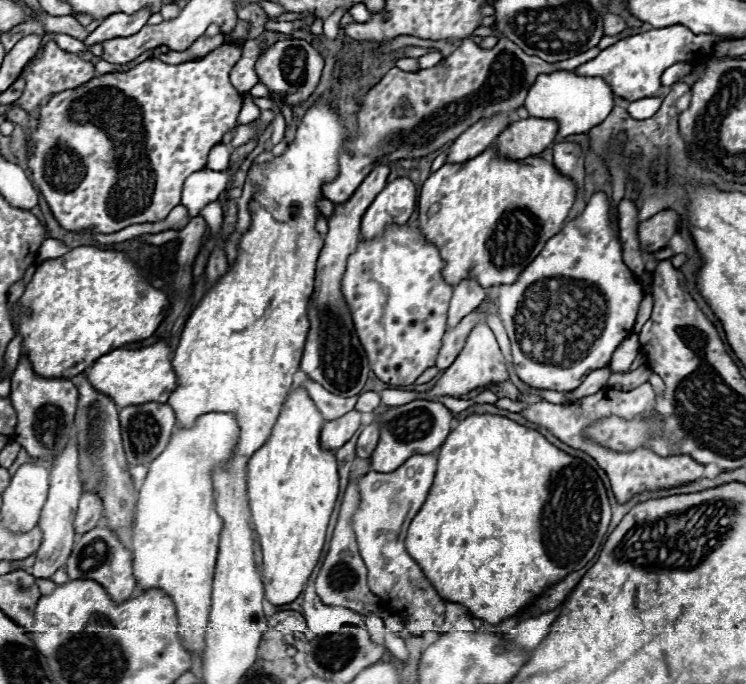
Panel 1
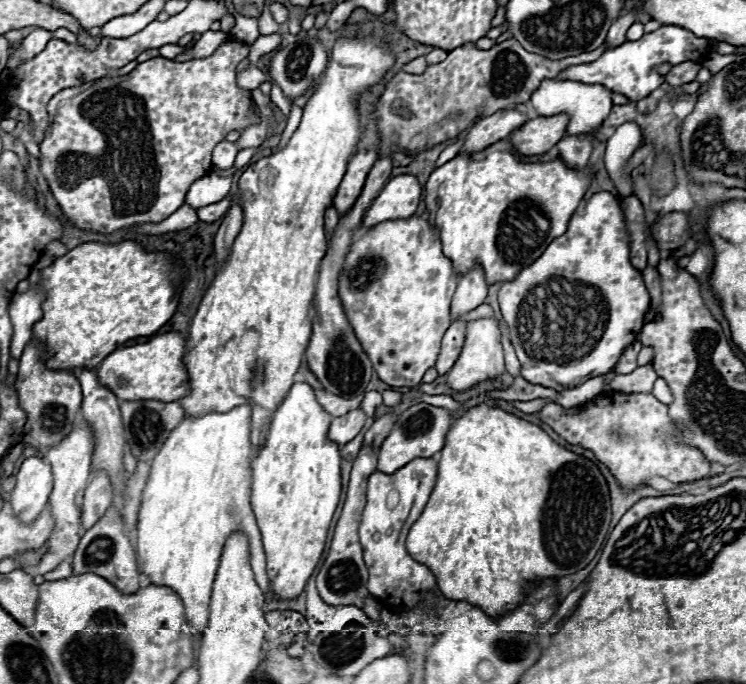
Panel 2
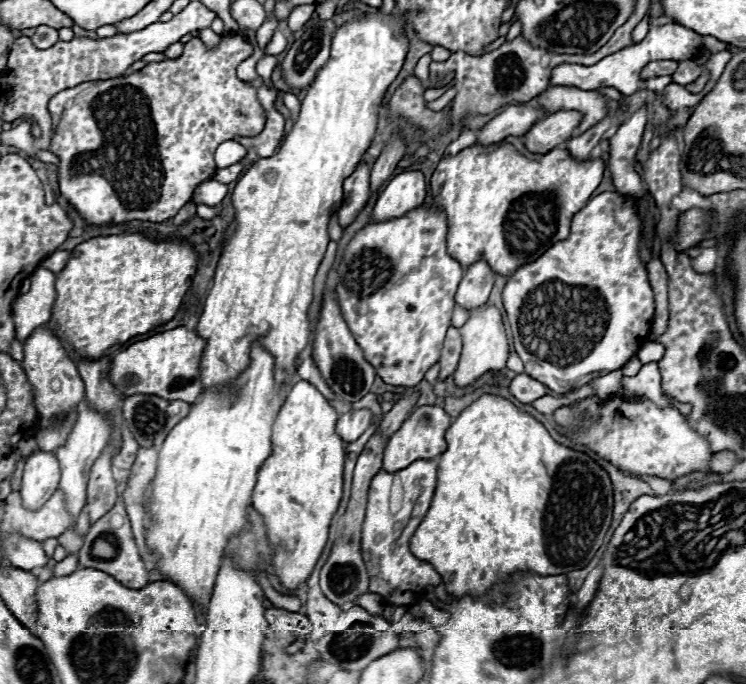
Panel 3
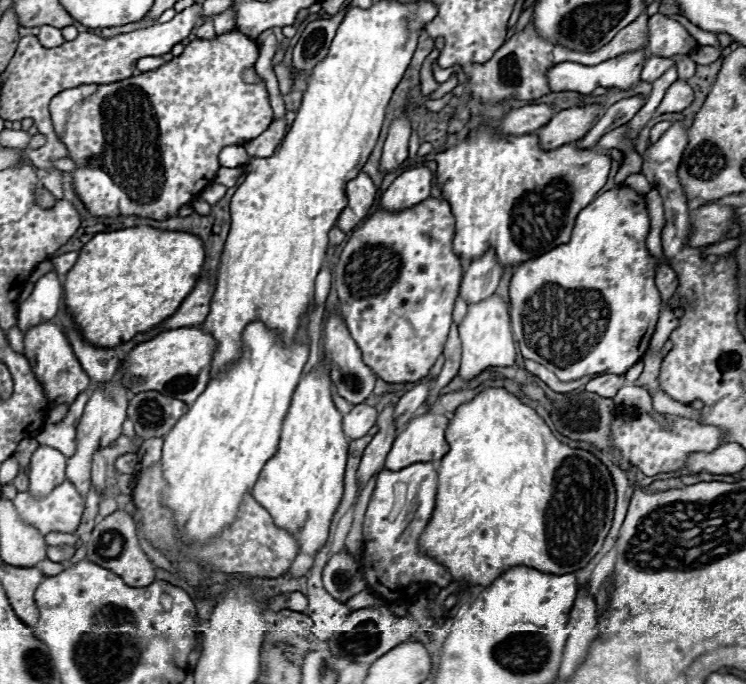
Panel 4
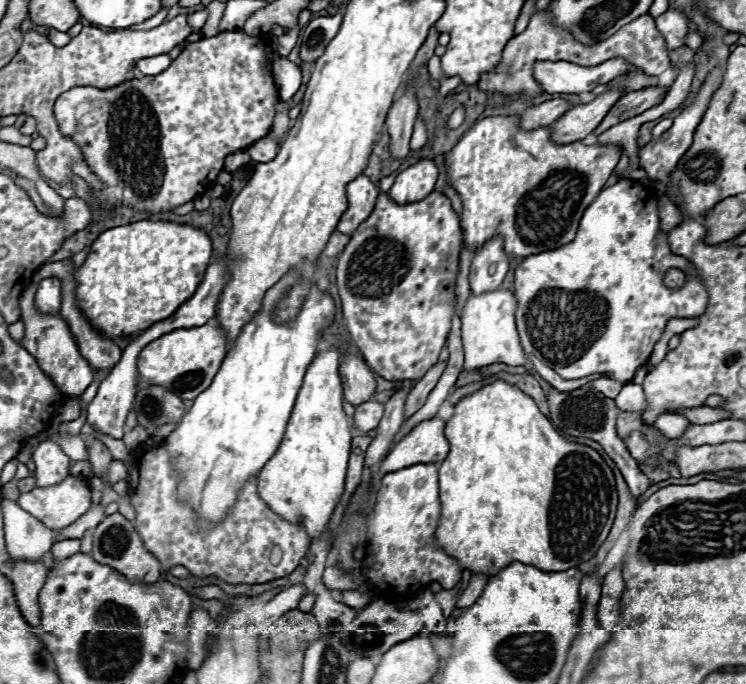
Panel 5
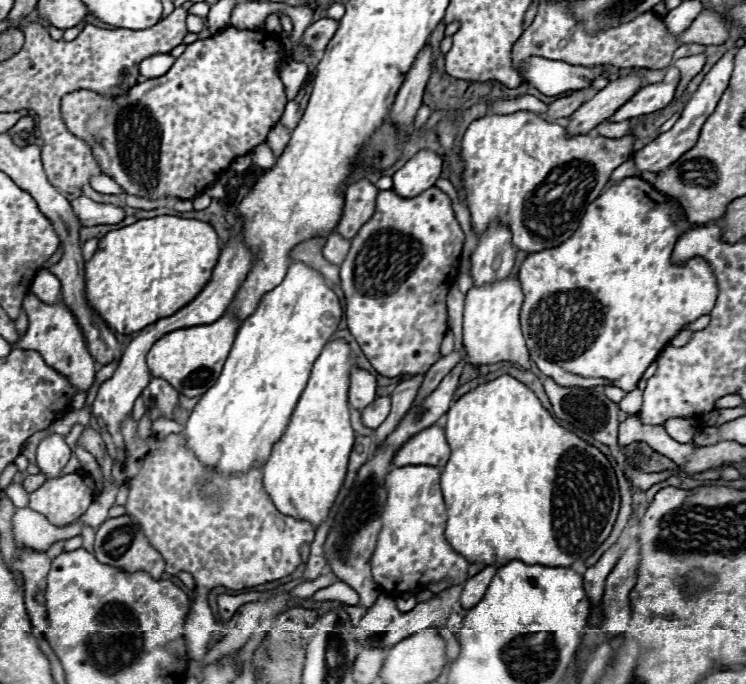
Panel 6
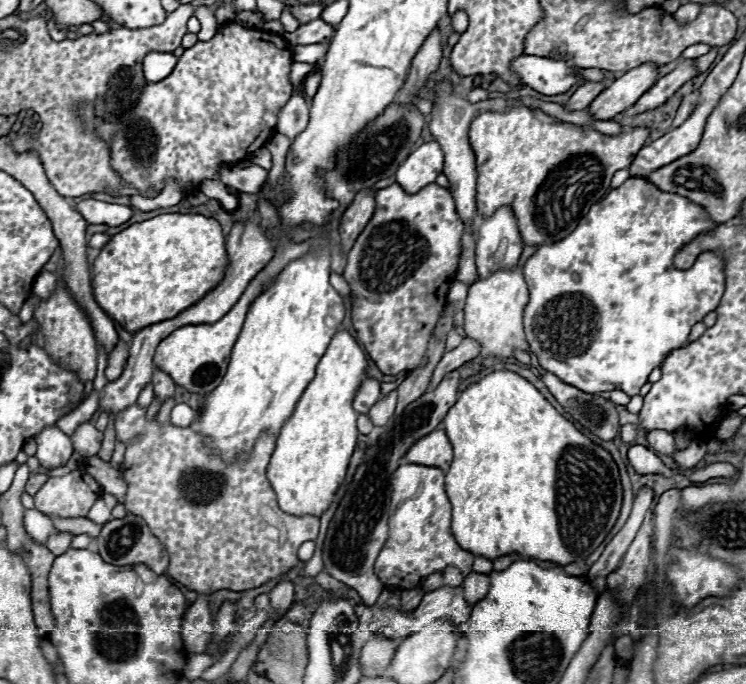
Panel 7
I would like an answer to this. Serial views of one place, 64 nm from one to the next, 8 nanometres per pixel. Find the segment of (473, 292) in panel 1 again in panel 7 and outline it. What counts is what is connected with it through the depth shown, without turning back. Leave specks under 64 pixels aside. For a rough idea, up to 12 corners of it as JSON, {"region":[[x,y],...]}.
{"region":[[512,210],[480,222],[478,280],[516,266],[522,248]]}

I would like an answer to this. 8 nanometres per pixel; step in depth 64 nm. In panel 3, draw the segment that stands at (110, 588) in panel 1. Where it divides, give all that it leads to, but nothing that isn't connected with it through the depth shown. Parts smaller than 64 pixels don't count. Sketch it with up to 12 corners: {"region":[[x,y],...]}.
{"region":[[122,502],[90,526],[78,566],[148,584]]}

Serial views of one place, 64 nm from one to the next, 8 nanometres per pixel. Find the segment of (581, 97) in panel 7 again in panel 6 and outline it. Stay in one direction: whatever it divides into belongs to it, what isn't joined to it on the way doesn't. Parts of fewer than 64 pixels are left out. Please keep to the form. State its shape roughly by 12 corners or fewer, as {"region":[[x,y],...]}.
{"region":[[584,90],[550,102],[544,118],[554,122],[570,116],[582,102]]}

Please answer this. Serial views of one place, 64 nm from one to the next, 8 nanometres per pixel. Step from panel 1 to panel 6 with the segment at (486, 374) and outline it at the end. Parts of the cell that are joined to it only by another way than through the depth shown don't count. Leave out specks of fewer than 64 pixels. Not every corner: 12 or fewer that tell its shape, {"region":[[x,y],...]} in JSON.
{"region":[[516,278],[470,288],[470,364],[530,366]]}

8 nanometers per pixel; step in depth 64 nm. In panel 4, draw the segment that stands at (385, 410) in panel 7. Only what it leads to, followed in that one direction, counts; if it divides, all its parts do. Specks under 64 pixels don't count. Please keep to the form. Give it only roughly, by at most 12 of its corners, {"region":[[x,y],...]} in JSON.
{"region":[[356,404],[342,430],[350,440],[362,438],[378,418],[378,410]]}

